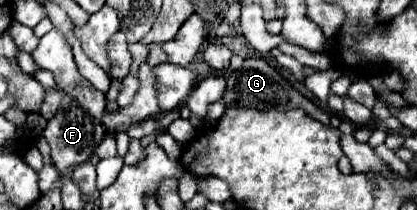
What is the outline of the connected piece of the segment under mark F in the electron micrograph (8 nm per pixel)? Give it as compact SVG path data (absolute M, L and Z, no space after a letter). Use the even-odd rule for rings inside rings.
M57 29L49 31L47 35L43 35L39 39L39 49L35 49L35 53L31 53L31 57L41 69L49 69L55 75L55 83L57 83L59 91L65 93L59 111L55 113L55 117L47 123L47 127L43 131L43 137L51 145L53 165L61 173L65 173L65 171L85 163L95 153L97 145L105 137L105 127L101 123L101 117L105 111L105 93L97 93L97 89L87 79L81 77L81 73L77 71L77 65L73 61L71 47L67 45L67 41L63 39L63 35Z

